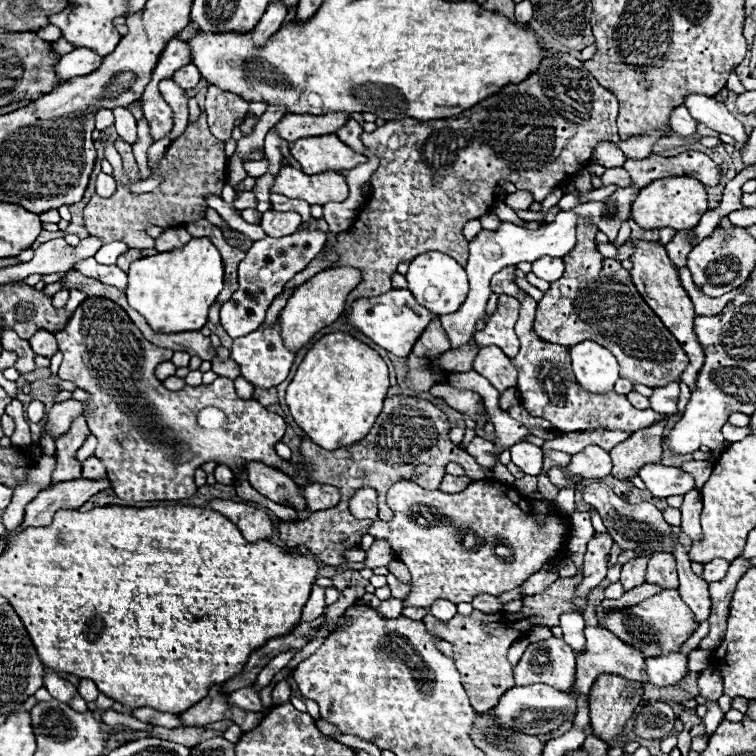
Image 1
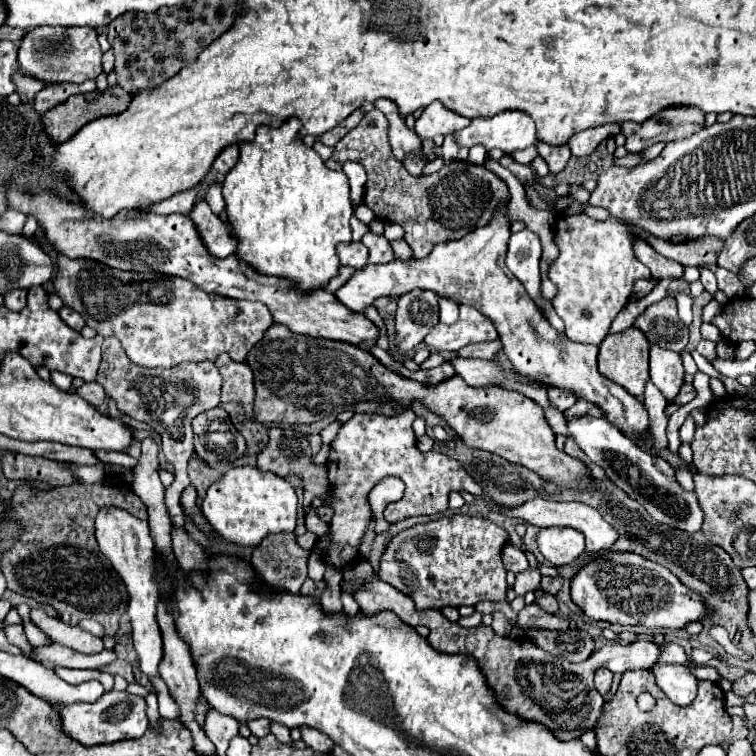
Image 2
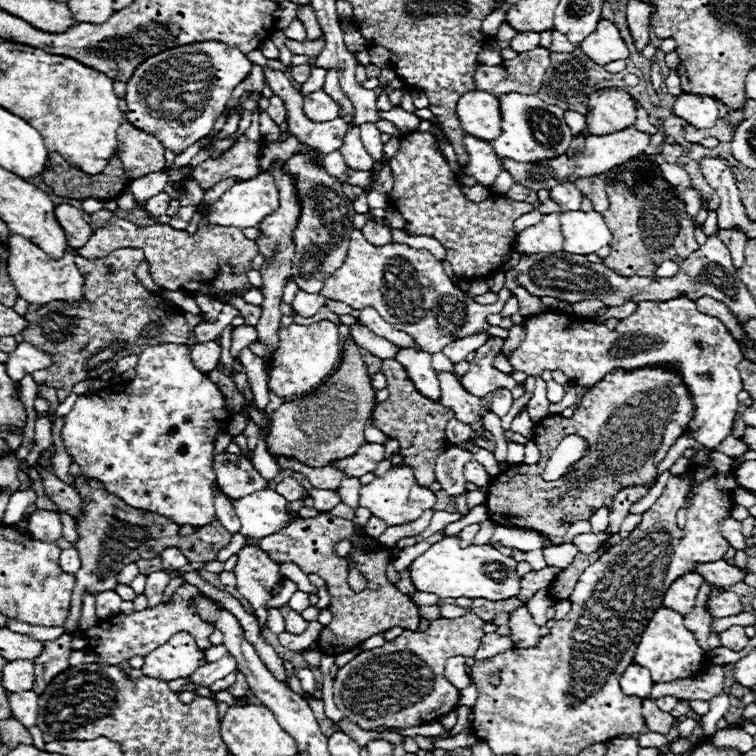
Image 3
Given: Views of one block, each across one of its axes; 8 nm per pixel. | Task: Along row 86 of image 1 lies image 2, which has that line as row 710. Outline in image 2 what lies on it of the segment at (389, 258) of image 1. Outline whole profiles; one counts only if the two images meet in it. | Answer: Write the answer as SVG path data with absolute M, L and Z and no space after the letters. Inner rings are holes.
M358 562L344 570L344 580L362 578L362 588L354 594L360 610L364 614L378 614L384 610L394 612L404 624L428 626L430 628L430 644L434 650L444 654L466 654L478 662L488 688L494 692L496 702L508 710L510 714L522 716L526 722L540 722L544 724L558 740L576 740L584 732L594 730L598 718L602 716L604 698L594 688L594 672L606 666L610 672L626 672L626 670L644 670L650 668L658 654L660 646L652 642L638 640L634 644L622 642L608 642L598 648L588 660L580 664L572 664L568 660L554 658L550 652L538 648L532 640L522 638L508 638L494 634L488 626L478 628L464 628L458 622L450 622L442 616L440 610L428 608L424 612L416 610L410 596L404 596L400 590L392 588L382 580L372 580L374 570L368 562Z

